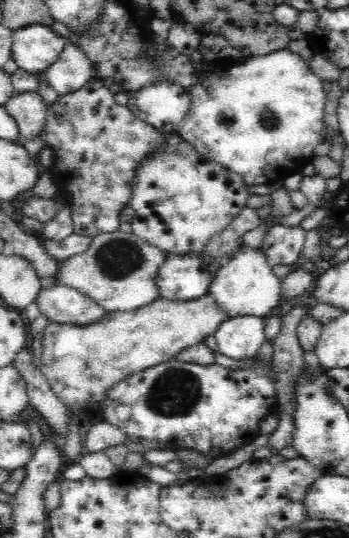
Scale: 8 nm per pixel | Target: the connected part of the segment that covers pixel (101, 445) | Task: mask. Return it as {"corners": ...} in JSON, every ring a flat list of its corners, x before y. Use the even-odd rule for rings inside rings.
{"corners":[[104,421,86,427,83,438,83,454,104,452,107,447,114,447,128,441,128,436,120,428]]}

